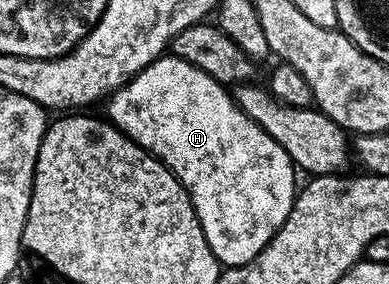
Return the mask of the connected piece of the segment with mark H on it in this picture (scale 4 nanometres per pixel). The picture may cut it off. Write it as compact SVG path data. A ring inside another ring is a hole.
M162 54L157 59L152 60L139 74L132 76L123 87L112 93L108 97L107 103L109 103L109 113L107 113L109 123L114 124L123 135L131 138L142 150L156 156L177 177L177 181L185 187L185 193L191 198L195 214L203 226L203 234L207 238L207 242L211 246L215 258L221 261L222 265L231 268L238 268L240 264L246 264L256 258L263 250L263 246L267 246L267 242L277 233L279 226L283 226L283 222L291 210L295 195L295 187L293 188L295 165L287 152L275 142L275 138L271 138L271 134L264 132L238 106L236 99L231 95L230 89L215 78L211 78L211 74L199 70L199 66L195 66L191 62L187 62L183 58L172 54Z

